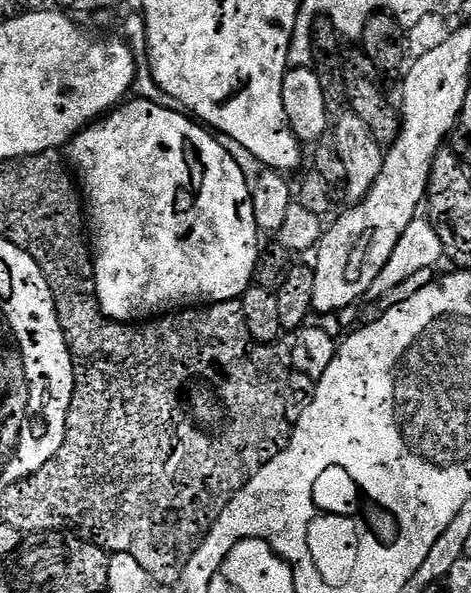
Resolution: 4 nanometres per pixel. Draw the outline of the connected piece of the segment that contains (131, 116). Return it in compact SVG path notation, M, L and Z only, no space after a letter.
M134 97L115 107L97 123L90 124L79 135L74 136L65 148L64 155L80 180L85 214L89 218L90 215L94 218L92 231L93 234L94 231L98 234L95 239L94 236L92 239L94 280L98 294L98 307L107 319L116 323L134 325L139 321L149 321L179 309L190 309L198 304L223 303L229 299L241 300L242 295L254 283L254 270L260 250L260 242L258 243L260 232L256 225L256 213L252 209L250 196L252 183L245 179L240 165L228 155L227 149L218 145L215 136L189 114L172 112L170 109L153 104L152 101Z

